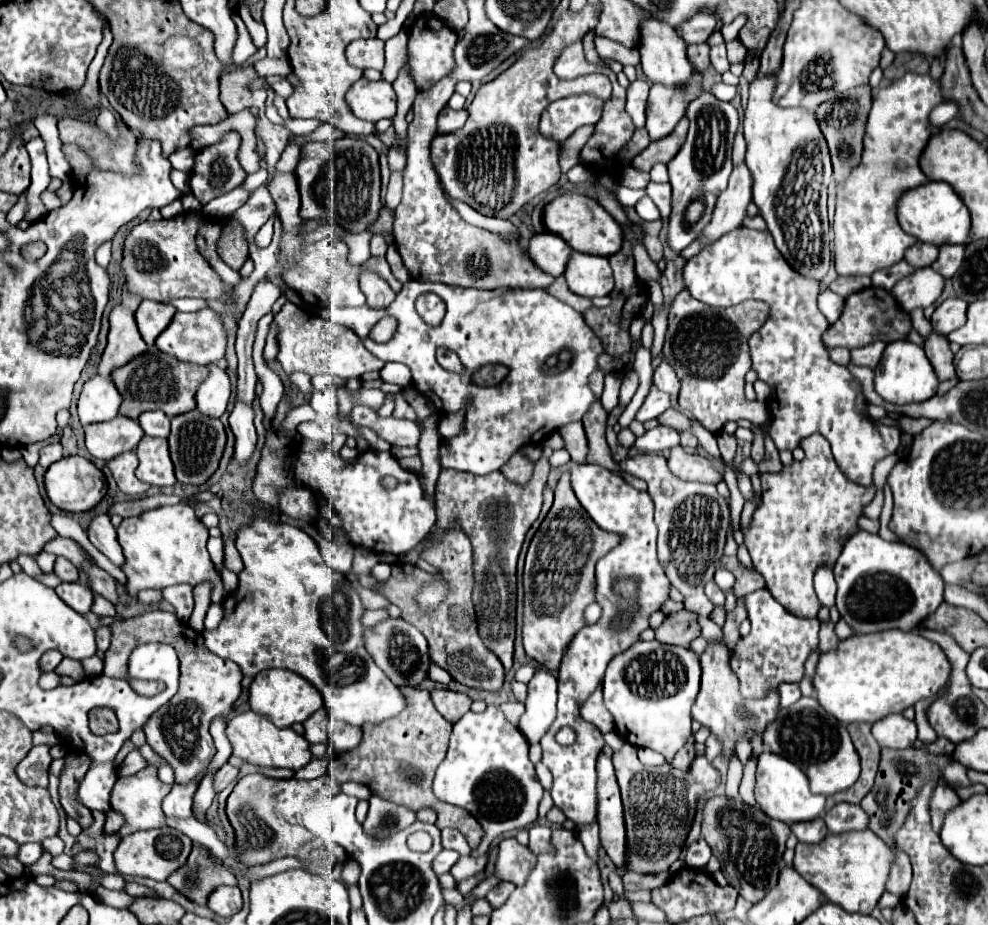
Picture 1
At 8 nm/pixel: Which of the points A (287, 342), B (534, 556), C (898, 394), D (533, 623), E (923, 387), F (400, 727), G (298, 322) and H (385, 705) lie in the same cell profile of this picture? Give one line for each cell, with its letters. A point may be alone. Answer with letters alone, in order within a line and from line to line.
A G
B D
C E
F
H

